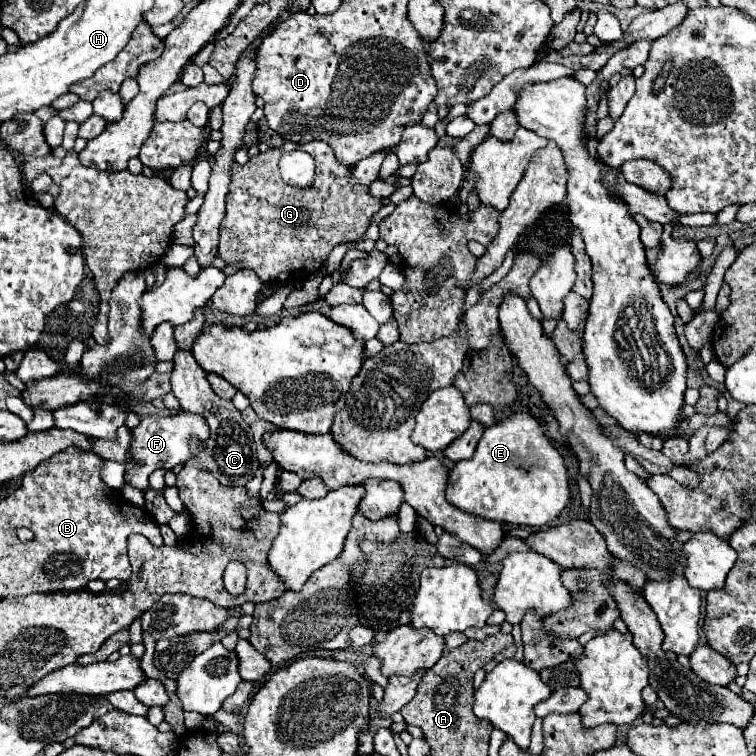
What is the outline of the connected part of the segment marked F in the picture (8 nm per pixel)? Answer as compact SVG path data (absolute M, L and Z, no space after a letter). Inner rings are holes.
M178 413L178 415L166 415L166 417L142 417L140 425L132 431L134 439L132 439L132 447L130 453L132 457L142 465L136 471L128 471L126 473L126 483L132 483L136 489L146 489L142 485L148 483L148 475L162 467L162 469L172 469L178 463L186 463L188 459L192 459L192 451L200 451L198 447L192 447L192 439L198 439L198 443L204 447L204 443L208 441L208 423L202 415L188 415L188 413Z

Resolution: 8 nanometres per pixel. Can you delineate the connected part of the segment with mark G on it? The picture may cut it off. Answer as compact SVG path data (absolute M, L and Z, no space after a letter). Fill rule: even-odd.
M310 141L304 145L286 143L280 149L270 149L268 153L250 157L244 165L234 163L230 193L226 197L226 217L220 225L220 259L224 259L228 265L240 263L244 269L256 271L264 283L284 283L296 279L300 281L304 275L308 275L308 263L318 267L328 259L330 251L336 245L346 241L362 241L374 213L378 213L382 207L382 199L370 195L370 185L350 183L350 173L352 167L344 167L344 163L336 159L332 147L320 141ZM292 149L308 151L316 161L316 179L310 187L290 187L280 179L278 159L284 151Z

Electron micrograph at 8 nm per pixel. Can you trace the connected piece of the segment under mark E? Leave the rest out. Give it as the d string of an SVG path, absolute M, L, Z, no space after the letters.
M516 413L488 427L472 459L458 461L448 473L446 499L464 513L498 523L546 527L566 507L570 497L562 455L552 447L540 423L530 413Z

